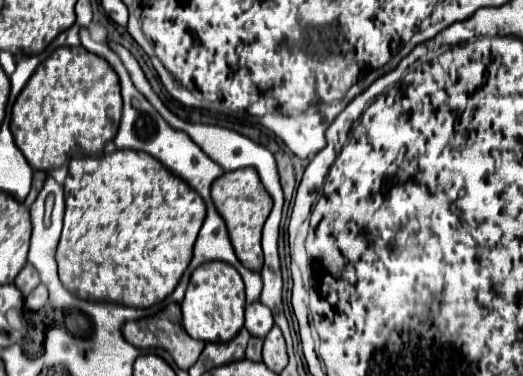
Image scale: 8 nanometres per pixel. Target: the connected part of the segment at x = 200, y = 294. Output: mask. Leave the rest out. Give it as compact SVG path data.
M205 262L197 266L191 274L185 298L181 302L183 312L183 328L195 340L203 342L227 342L231 340L243 326L243 310L245 310L245 294L243 280L233 266L225 262Z

